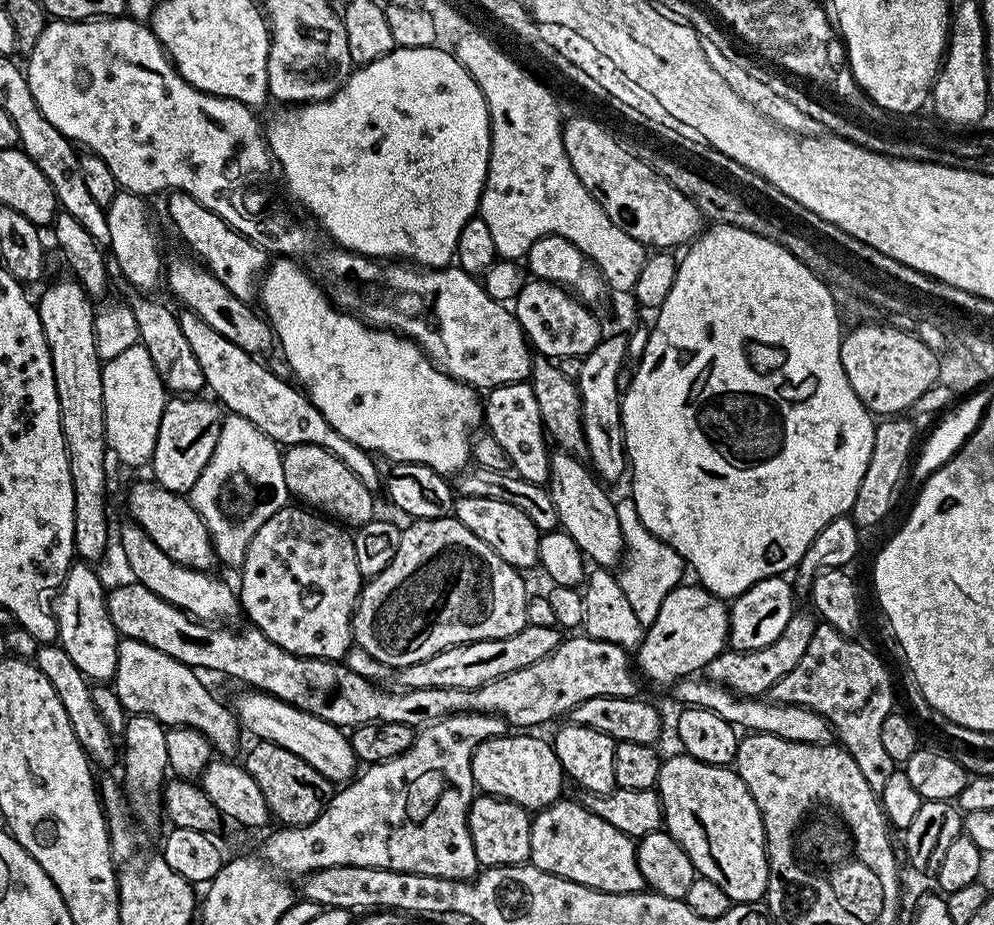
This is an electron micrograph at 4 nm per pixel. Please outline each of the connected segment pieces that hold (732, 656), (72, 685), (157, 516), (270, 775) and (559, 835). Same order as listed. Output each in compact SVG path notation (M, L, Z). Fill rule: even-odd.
M793 611L790 622L786 622L786 630L770 646L762 646L762 650L750 650L749 652L737 652L725 650L719 652L714 659L705 666L703 675L709 680L715 680L717 684L724 685L730 692L735 692L741 698L760 698L771 693L772 687L778 682L778 678L786 678L798 661L802 658L806 646L810 646L810 638L814 638L814 630L818 623L815 611Z
M59 642L40 644L34 657L34 663L38 671L46 674L46 678L50 678L50 686L54 686L54 694L58 694L62 707L66 709L66 718L70 718L74 738L78 738L78 742L87 754L89 761L96 766L99 766L99 764L112 764L115 760L117 763L117 741L116 744L112 741L115 740L113 733L102 722L101 716L94 708L93 687L82 674L82 670L78 670L78 666L74 666L74 662L70 662L70 654L66 654L66 650Z
M145 478L128 492L128 508L132 511L131 519L139 524L154 542L158 542L158 550L170 554L174 562L187 568L201 570L211 569L214 564L214 549L208 528L202 522L198 510L194 510L191 499L181 493L166 490L162 485Z
M256 740L249 750L248 757L242 760L244 769L258 782L258 790L266 798L266 806L273 817L280 819L284 826L294 824L309 824L322 814L322 810L334 795L333 781L328 780L314 766L302 762L298 754L290 754L290 750L282 750L274 742Z
M561 798L548 808L541 808L532 816L530 830L530 862L538 870L546 870L546 874L558 874L558 878L566 878L570 882L578 882L582 886L597 888L603 892L643 892L646 885L642 878L642 870L638 868L636 857L637 841L633 837L622 834L622 830L614 830L610 822L602 822L598 814L585 808L583 803Z

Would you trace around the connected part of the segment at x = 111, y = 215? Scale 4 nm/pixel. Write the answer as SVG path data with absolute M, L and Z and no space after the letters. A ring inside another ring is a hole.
M117 191L114 202L106 209L106 225L108 224L108 244L110 255L118 260L118 267L127 283L140 292L152 292L162 284L162 260L160 264L160 248L156 245L156 232L148 221L148 212L144 209L145 197L135 192Z

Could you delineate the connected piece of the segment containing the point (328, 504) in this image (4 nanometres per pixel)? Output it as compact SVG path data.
M293 444L283 453L286 486L301 505L323 514L344 526L359 526L374 518L374 493L366 490L334 454L313 444Z

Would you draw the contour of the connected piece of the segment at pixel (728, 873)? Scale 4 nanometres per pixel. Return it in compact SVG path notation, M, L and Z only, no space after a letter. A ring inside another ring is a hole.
M677 754L661 763L655 789L660 793L660 806L664 809L663 827L675 838L678 846L686 850L697 873L722 886L722 890L726 890L735 903L763 901L768 891L768 850L764 843L764 823L744 779L731 767L714 766L698 762L698 758Z

